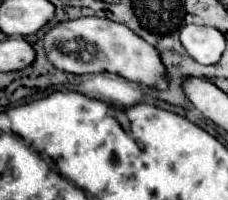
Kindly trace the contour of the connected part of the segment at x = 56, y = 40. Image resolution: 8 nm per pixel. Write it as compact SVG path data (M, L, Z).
M86 16L86 18L58 22L40 38L40 44L46 52L46 58L58 70L64 70L64 72L72 72L72 74L114 72L124 76L126 80L132 80L144 86L154 86L160 90L168 86L164 76L164 64L160 60L158 50L150 46L146 40L142 40L140 36L136 36L124 24L116 24L106 18Z

